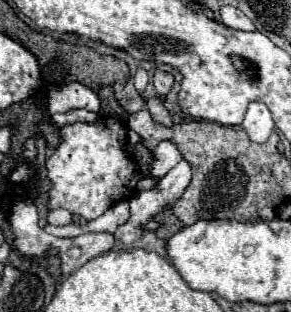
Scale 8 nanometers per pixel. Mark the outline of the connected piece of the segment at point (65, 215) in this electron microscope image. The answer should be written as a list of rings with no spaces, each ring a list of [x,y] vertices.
[[[53,209],[53,211],[49,211],[47,221],[51,225],[69,225],[71,223],[71,213],[67,209]]]

